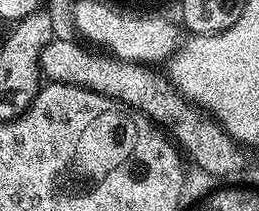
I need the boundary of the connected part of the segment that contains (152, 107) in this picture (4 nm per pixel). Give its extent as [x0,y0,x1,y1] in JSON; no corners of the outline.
[40,36,243,180]

